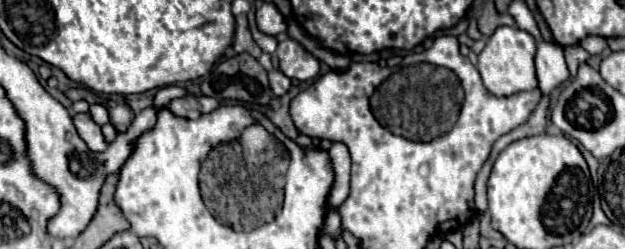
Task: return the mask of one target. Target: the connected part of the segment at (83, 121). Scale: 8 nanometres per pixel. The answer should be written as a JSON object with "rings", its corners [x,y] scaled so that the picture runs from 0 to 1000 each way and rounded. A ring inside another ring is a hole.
{"rings":[[[117,454],[117,494],[123,510],[126,550],[142,582],[142,598],[149,606],[171,598],[171,566],[162,534],[162,502],[155,502],[142,454]]]}

